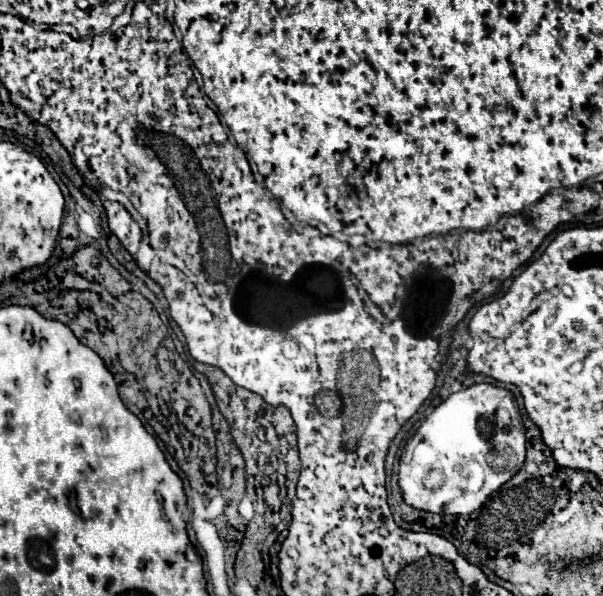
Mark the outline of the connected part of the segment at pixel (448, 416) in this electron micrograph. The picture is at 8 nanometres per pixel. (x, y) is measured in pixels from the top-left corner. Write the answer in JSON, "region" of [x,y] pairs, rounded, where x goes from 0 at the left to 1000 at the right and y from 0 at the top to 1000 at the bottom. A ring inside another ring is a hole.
{"region":[[[784,644],[748,661],[738,674],[731,674],[695,715],[695,721],[675,738],[672,755],[662,768],[662,815],[668,826],[672,846],[721,859],[721,862],[781,862],[801,849],[808,832],[834,815],[847,799],[861,792],[871,772],[871,715],[857,685],[851,661],[837,651],[824,651],[814,644]],[[711,785],[728,785],[738,795],[738,812],[725,822],[711,822],[701,815],[698,802]]]}

